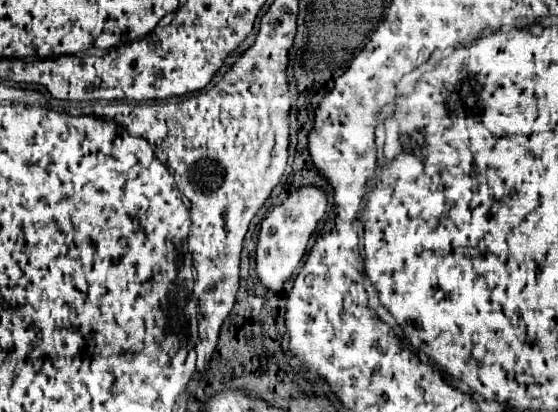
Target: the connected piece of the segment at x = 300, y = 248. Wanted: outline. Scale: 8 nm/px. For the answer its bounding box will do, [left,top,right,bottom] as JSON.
[256,185,328,291]

